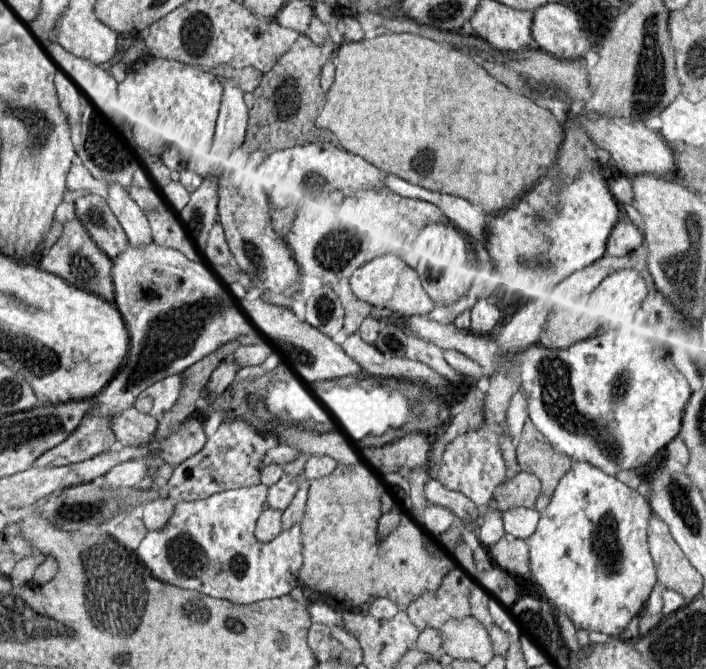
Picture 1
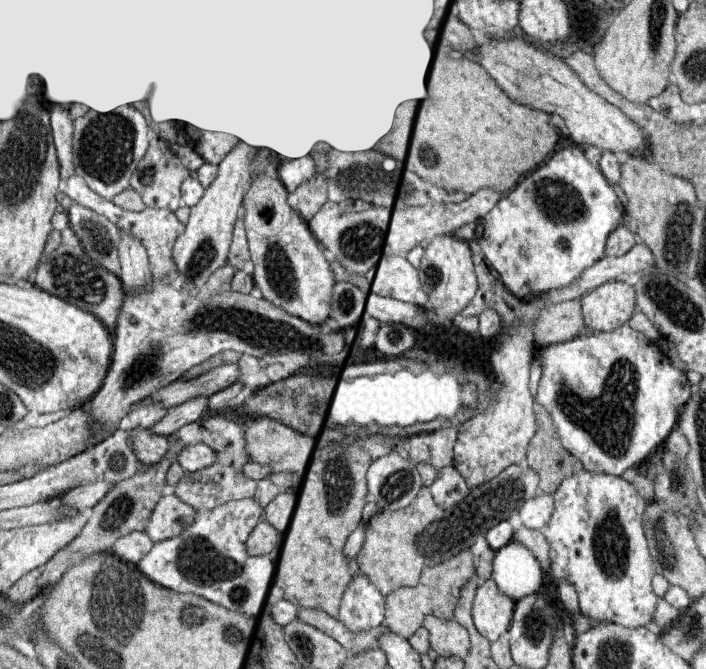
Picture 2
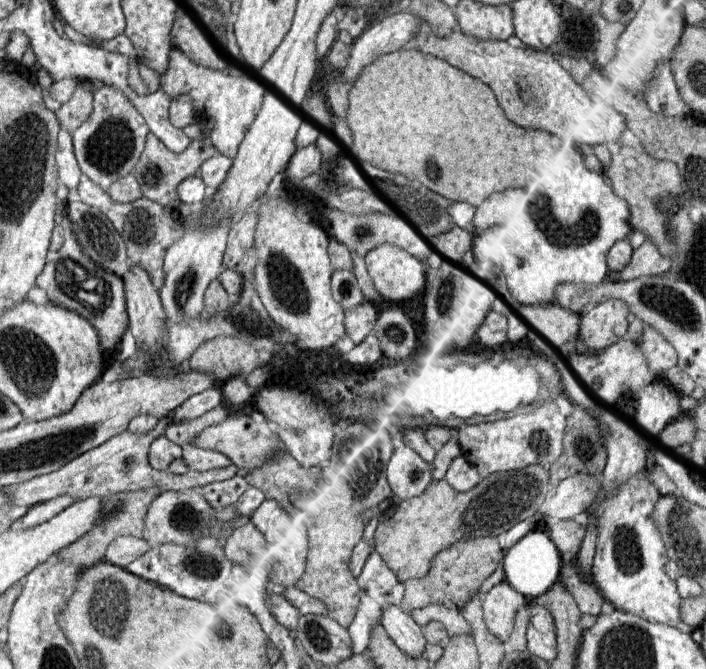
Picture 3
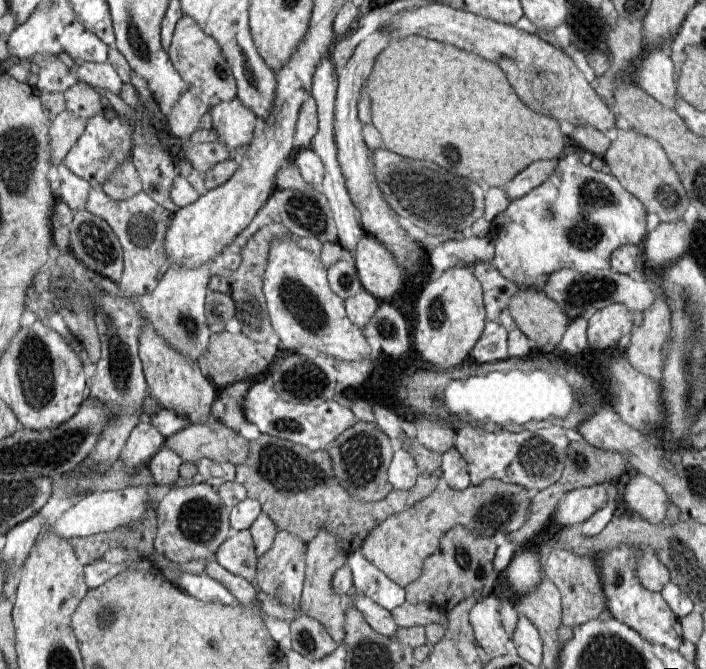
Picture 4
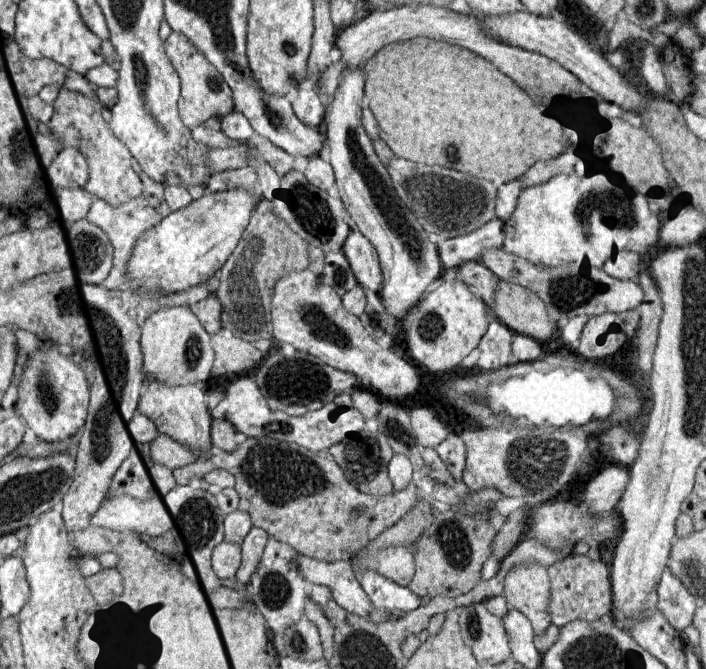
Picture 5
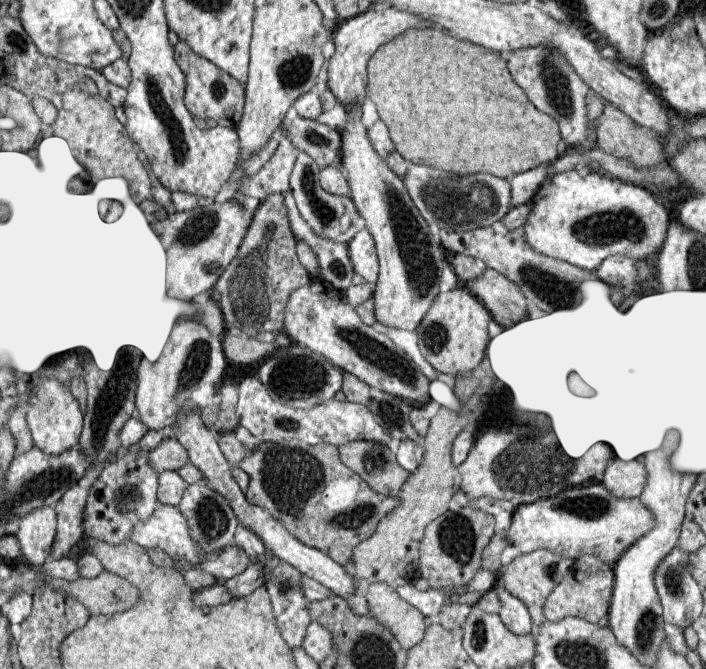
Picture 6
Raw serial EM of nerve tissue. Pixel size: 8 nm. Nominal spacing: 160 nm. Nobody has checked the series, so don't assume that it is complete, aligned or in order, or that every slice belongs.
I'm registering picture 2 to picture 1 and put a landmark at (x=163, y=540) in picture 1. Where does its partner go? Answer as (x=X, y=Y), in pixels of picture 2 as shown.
(x=163, y=546)

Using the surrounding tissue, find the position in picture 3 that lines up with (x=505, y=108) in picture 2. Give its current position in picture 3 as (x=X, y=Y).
(x=504, y=123)

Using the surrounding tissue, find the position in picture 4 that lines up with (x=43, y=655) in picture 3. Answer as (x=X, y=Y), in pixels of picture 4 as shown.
(x=44, y=654)

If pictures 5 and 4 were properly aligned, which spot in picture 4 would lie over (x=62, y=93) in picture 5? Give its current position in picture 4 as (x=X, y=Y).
(x=70, y=90)

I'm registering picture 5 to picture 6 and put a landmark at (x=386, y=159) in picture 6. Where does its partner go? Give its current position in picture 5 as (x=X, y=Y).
(x=383, y=160)

